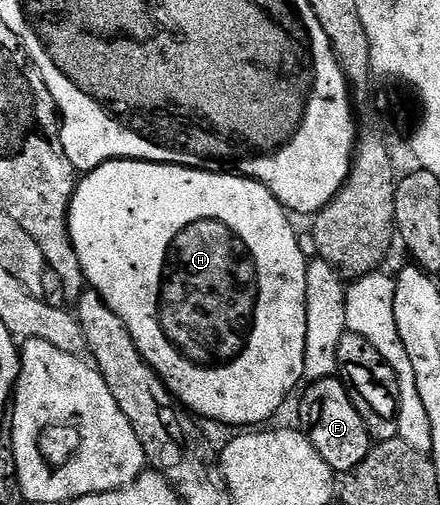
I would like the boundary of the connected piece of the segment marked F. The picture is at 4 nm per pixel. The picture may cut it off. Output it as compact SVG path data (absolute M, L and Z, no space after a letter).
M332 376L314 381L301 406L305 409L307 433L325 463L335 472L352 472L369 455L371 435L365 417L357 410L352 393L340 377Z

